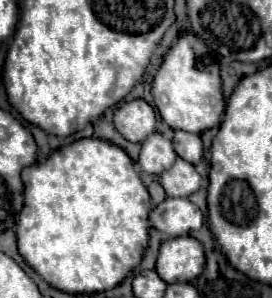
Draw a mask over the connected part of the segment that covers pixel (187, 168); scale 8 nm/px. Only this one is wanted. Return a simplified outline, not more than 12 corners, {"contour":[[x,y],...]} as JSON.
{"contour":[[184,159],[160,175],[168,197],[190,197],[200,175]]}

